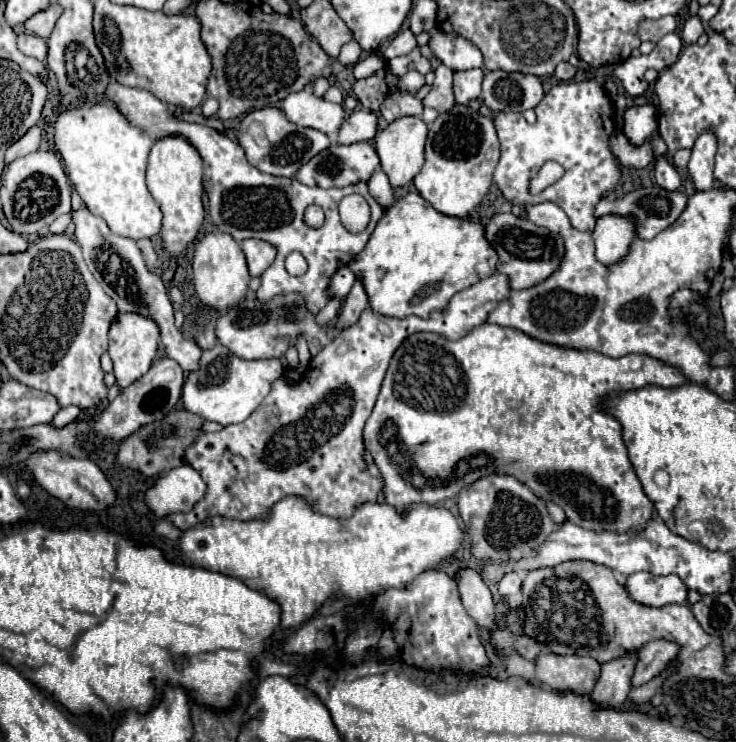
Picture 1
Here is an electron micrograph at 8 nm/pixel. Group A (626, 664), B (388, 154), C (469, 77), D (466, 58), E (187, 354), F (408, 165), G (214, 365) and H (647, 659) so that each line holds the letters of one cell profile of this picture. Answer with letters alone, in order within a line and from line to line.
A
B F
C
D
E
G
H

